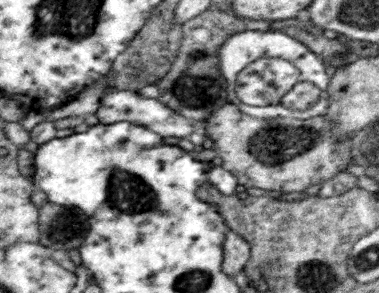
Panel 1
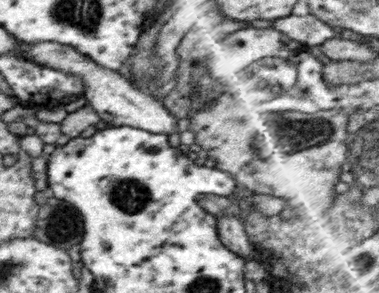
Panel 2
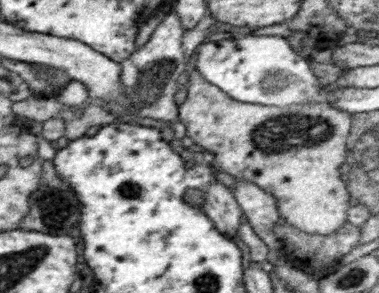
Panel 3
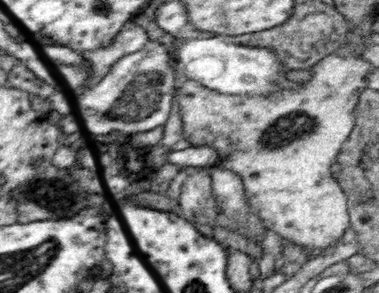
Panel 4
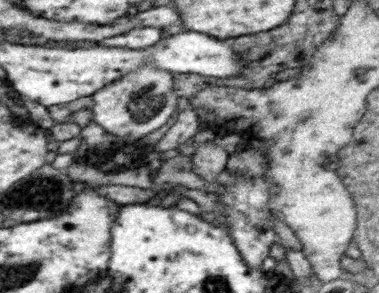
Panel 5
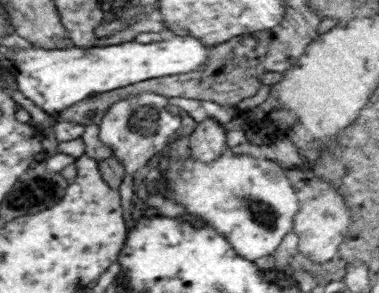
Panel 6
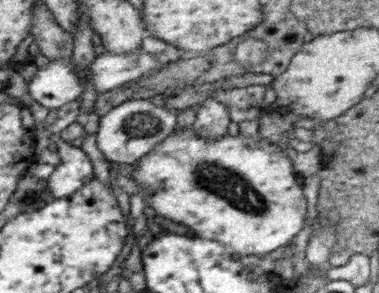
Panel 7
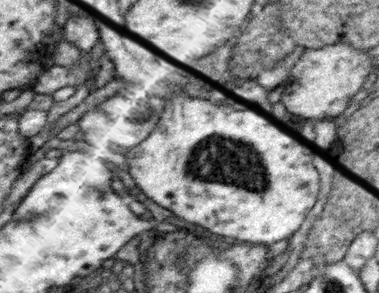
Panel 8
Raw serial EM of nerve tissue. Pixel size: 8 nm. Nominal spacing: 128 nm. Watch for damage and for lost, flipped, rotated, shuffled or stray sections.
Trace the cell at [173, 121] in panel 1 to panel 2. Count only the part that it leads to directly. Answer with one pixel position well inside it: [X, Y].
[116, 100]

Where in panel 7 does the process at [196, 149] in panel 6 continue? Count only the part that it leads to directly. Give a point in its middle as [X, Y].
[213, 120]

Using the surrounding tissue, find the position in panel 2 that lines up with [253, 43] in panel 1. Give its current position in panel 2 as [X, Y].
[251, 40]

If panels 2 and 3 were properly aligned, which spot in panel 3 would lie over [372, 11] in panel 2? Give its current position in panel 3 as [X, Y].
[374, 14]

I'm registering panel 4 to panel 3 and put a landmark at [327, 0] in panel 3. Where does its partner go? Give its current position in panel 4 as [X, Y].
[321, 3]

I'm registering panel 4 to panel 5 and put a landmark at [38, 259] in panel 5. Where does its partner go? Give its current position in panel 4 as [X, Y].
[48, 253]

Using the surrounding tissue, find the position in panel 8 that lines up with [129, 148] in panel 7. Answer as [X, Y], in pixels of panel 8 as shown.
[136, 135]

